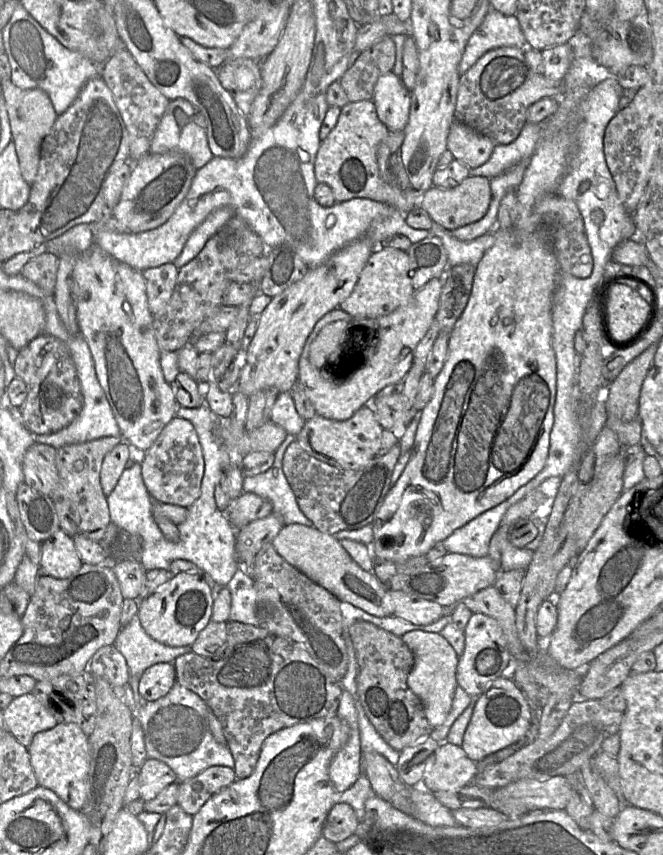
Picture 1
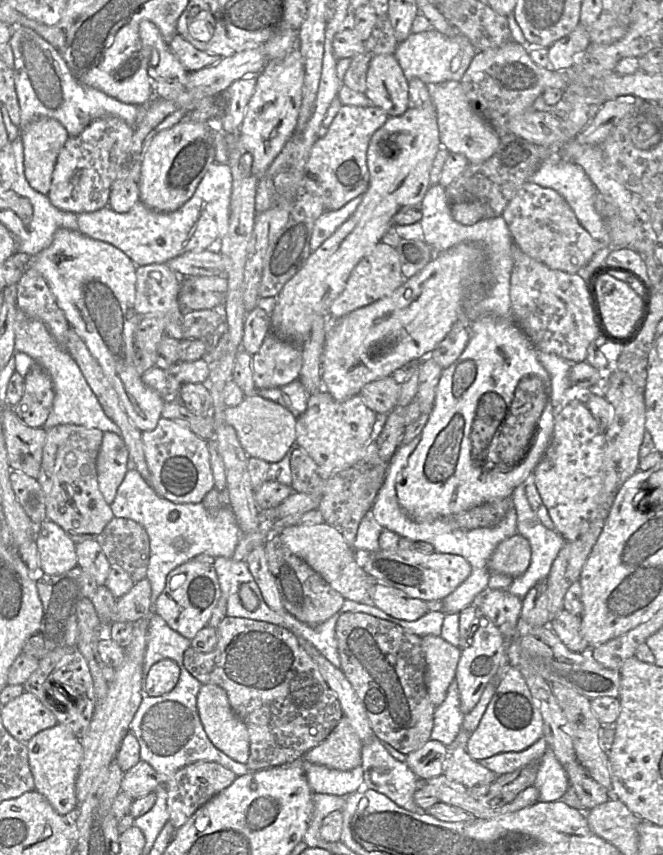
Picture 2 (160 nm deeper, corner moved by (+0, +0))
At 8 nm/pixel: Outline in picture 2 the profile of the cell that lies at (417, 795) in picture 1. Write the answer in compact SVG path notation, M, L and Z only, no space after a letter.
M375 734L370 742L362 747L362 763L364 771L364 786L387 796L396 805L413 813L426 814L414 801L414 793L422 785L422 781L410 770L406 763L396 760L384 747L383 742Z

